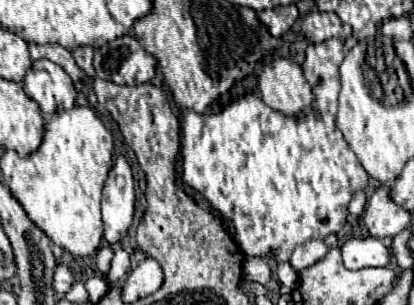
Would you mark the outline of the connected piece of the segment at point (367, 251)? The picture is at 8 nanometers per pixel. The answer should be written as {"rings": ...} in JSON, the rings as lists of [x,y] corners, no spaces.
{"rings":[[[351,238],[341,246],[343,264],[349,270],[359,270],[367,266],[387,266],[391,252],[379,238]]]}

